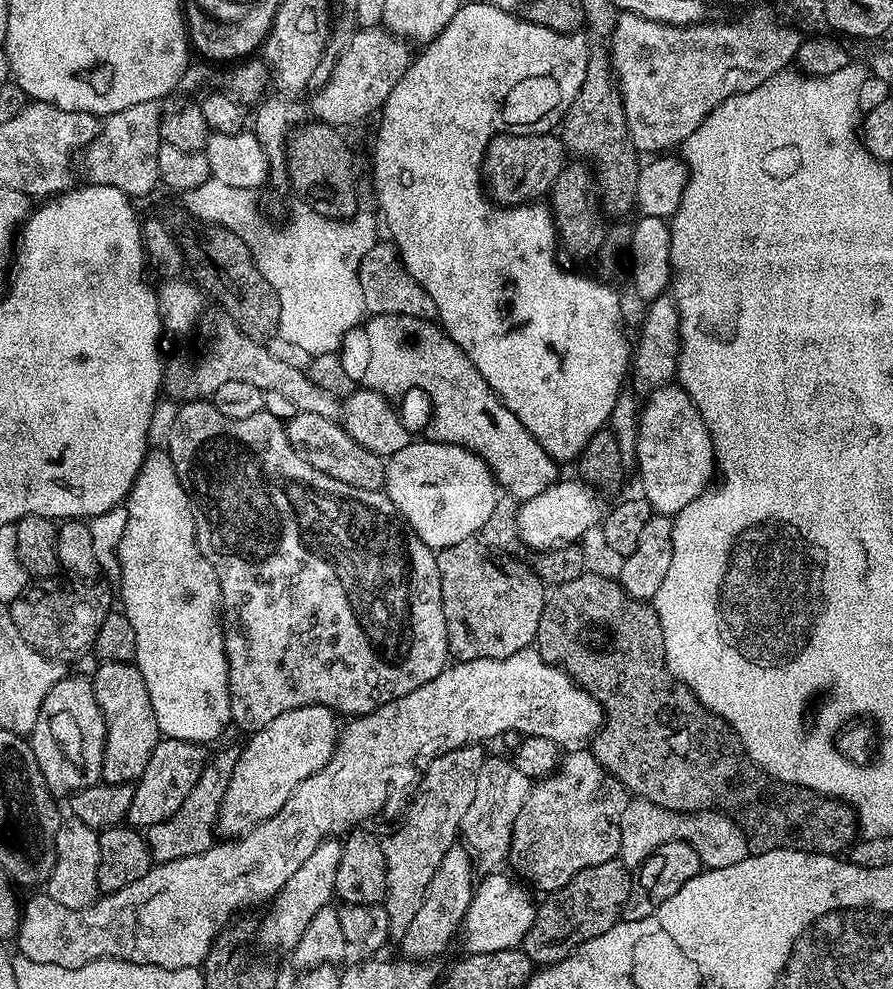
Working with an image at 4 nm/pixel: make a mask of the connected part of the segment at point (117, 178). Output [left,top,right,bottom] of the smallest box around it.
[79,100,162,198]

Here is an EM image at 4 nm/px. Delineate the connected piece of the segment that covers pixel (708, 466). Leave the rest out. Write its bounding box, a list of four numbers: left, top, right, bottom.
[635,388,717,517]

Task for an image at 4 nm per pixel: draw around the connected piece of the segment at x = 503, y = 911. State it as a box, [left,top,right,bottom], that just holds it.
[464,873,538,953]

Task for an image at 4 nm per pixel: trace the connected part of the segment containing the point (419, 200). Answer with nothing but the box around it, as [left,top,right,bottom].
[372,2,630,462]

